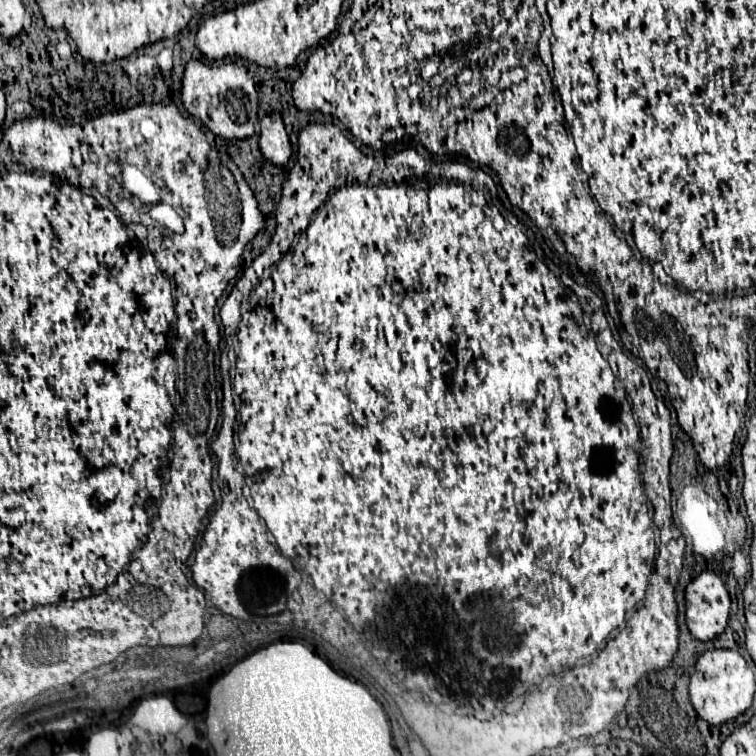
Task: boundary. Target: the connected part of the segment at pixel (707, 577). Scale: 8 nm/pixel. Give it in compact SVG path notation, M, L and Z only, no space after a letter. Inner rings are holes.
M713 571L699 573L685 587L685 623L699 641L711 641L725 631L729 607L729 593Z

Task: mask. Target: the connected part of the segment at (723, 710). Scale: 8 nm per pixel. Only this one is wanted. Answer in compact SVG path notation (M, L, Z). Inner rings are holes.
M707 649L695 661L695 673L689 679L691 705L701 719L711 725L721 725L747 711L755 695L755 675L741 653L733 649Z

